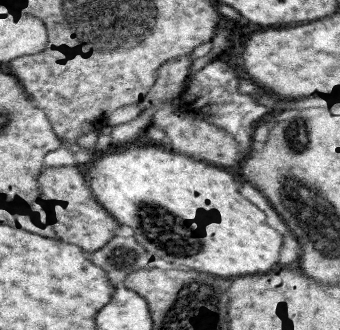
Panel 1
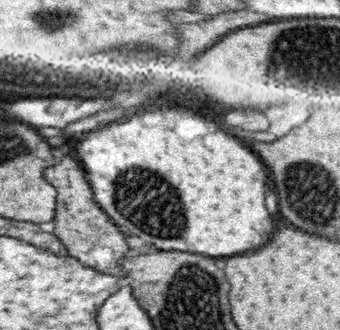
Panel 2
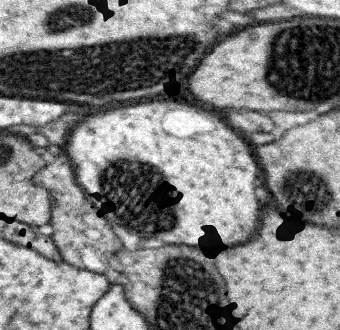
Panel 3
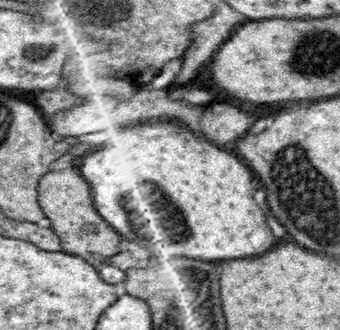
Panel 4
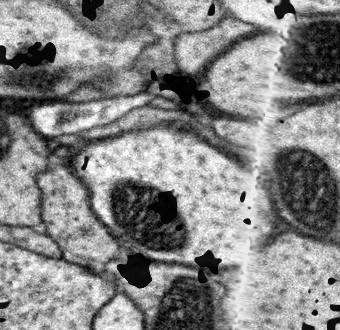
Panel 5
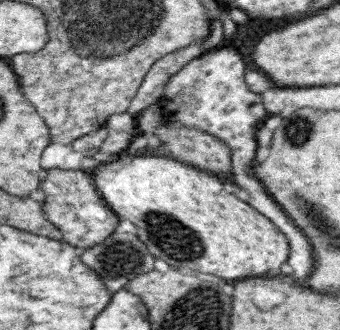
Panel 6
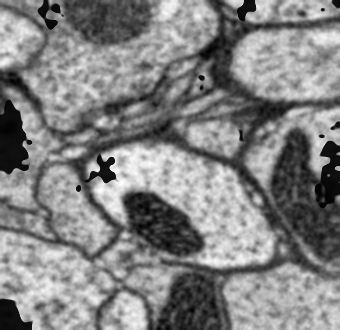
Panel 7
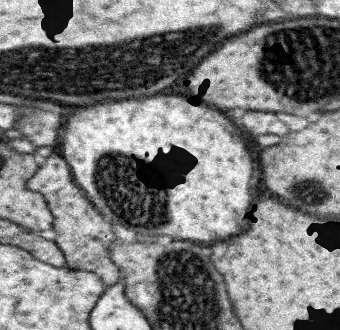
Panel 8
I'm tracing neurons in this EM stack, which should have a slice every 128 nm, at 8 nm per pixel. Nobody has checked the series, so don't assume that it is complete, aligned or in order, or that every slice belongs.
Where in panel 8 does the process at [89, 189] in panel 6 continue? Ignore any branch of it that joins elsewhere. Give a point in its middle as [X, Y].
[85, 240]

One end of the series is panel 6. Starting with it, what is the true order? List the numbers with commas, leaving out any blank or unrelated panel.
6, 1, 7, 4, 5, 2, 3, 8

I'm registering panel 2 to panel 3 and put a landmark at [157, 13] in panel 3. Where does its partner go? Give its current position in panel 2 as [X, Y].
[151, 12]

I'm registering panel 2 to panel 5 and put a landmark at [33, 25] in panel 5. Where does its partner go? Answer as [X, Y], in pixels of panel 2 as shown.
[29, 18]

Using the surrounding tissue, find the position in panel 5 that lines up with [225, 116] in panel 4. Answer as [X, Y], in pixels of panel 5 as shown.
[226, 129]

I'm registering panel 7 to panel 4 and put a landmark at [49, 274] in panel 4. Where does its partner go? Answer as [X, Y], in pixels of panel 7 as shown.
[47, 268]

